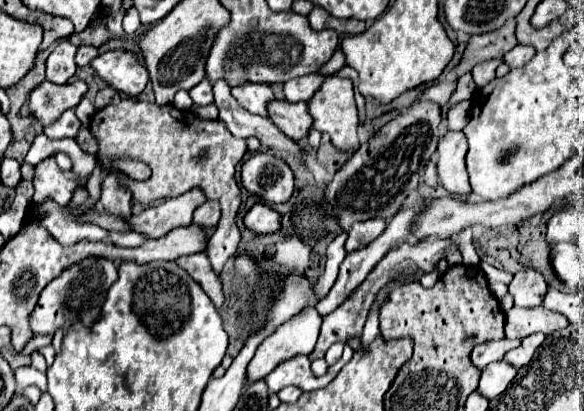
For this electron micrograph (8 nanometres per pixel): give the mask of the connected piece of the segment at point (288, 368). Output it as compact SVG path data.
M345 344L340 361L332 369L328 369L328 373L324 377L314 377L314 373L310 371L310 359L308 357L294 357L294 359L286 361L284 365L278 365L278 369L274 369L274 373L270 373L266 377L268 389L270 389L270 393L276 393L288 385L298 385L298 387L302 387L302 391L320 389L322 385L328 383L328 379L332 379L332 375L338 373L338 369L344 363L350 361L353 353L352 348Z

